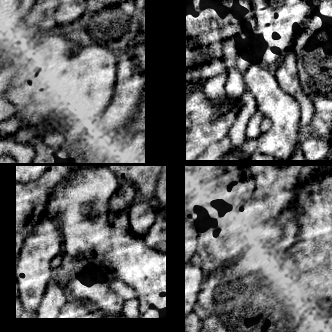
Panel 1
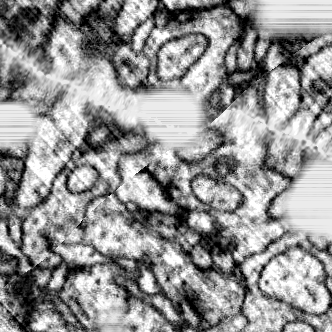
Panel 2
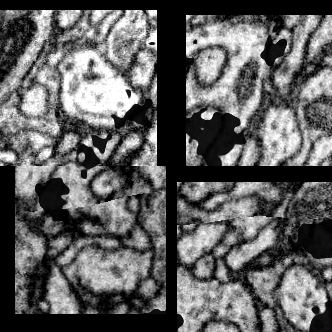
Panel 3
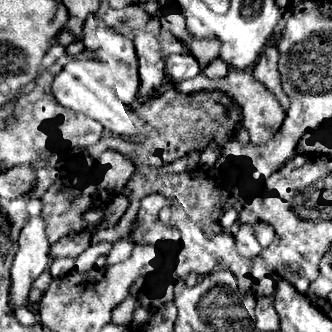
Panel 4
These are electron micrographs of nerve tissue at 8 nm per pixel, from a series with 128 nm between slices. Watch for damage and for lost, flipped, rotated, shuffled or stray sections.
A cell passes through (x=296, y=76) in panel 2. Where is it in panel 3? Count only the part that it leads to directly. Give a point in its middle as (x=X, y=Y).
(x=279, y=135)

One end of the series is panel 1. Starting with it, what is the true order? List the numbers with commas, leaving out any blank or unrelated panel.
1, 4, 3, 2

